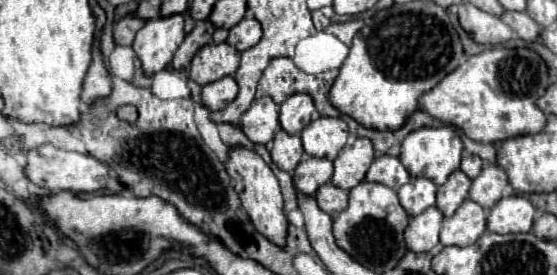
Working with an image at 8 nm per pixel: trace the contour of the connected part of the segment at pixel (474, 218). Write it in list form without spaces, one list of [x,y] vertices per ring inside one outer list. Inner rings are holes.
[[[465,199],[453,217],[445,217],[441,227],[441,243],[445,247],[473,245],[485,233],[485,229],[487,229],[487,211],[479,203]]]

